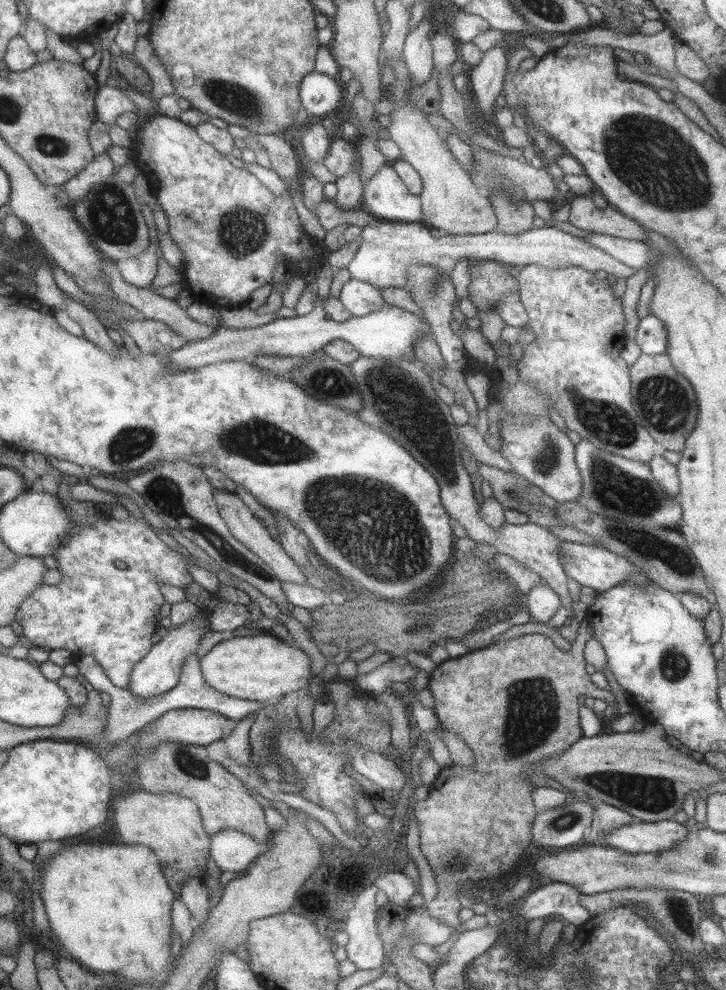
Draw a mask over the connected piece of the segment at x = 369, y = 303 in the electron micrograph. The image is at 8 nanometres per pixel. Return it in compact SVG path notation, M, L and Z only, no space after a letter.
M351 278L343 285L339 299L354 317L372 314L387 305L378 288L355 278Z

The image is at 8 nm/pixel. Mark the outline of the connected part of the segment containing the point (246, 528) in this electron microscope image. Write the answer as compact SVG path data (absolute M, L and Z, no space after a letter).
M213 489L213 497L221 517L227 524L229 531L234 535L234 538L245 544L256 557L260 557L264 563L268 564L273 569L274 575L278 580L290 582L290 584L300 584L300 586L308 585L306 575L304 575L301 567L284 551L284 547L276 539L273 530L250 511L250 508L238 497L236 492Z

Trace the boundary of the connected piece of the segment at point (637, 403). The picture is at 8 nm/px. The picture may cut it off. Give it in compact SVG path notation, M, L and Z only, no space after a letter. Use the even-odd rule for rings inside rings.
M641 354L638 361L629 366L631 376L631 397L636 414L650 436L660 442L665 450L682 452L685 449L685 440L696 426L696 394L692 394L692 384L680 374L670 363L670 357L666 354L646 355Z

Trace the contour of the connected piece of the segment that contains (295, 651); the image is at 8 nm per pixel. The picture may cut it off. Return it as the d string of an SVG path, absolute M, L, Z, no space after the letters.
M265 631L259 636L226 635L200 662L203 677L212 688L234 698L259 701L262 704L302 690L308 686L313 674L308 653L296 646L288 646L282 639Z

